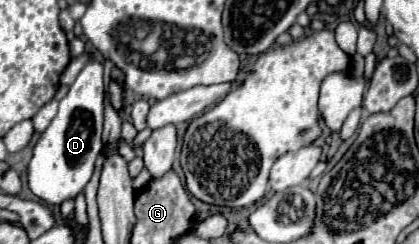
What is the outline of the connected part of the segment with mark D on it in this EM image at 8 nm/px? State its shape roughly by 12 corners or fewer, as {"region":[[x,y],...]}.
{"region":[[89,62],[29,162],[47,204],[83,192],[101,152],[103,64]]}

